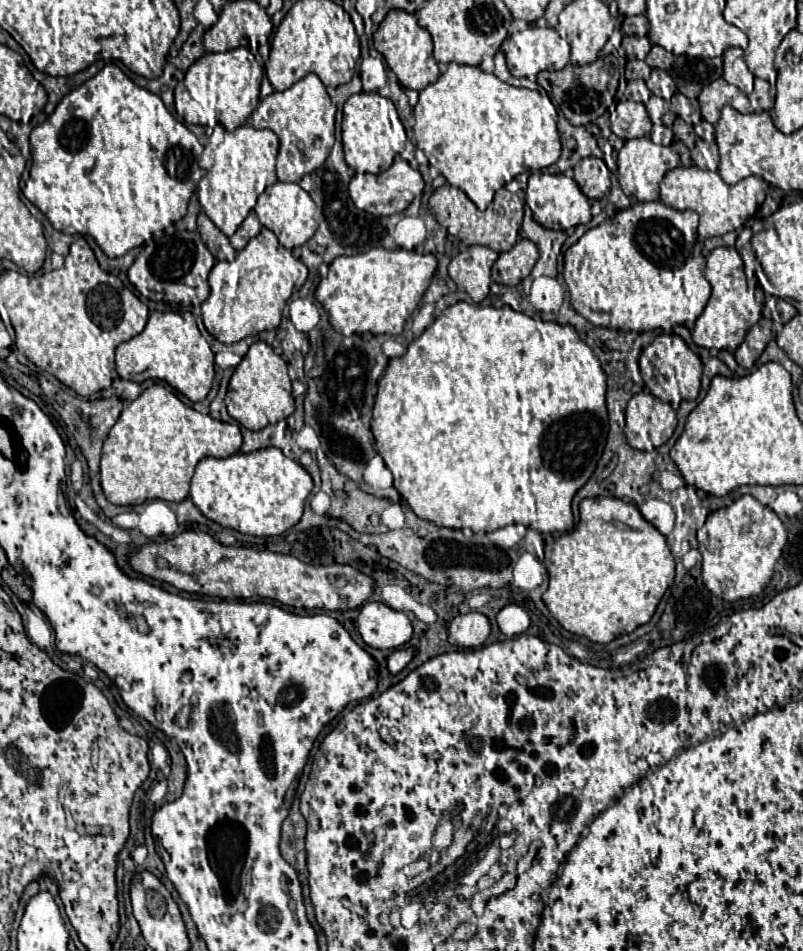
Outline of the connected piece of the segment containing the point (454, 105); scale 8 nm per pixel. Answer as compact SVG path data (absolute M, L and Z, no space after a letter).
M448 63L440 79L420 91L414 107L414 139L424 151L432 167L436 167L452 187L462 189L478 209L486 209L498 189L524 171L538 171L554 165L560 159L560 137L556 129L556 107L546 91L530 91L512 87L500 81L494 73L484 73L480 67Z

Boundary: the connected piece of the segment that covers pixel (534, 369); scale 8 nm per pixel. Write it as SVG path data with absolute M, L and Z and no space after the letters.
M458 301L442 311L434 323L408 345L406 355L390 359L384 377L378 381L378 395L374 403L372 435L374 445L384 459L386 467L394 475L396 491L406 499L410 509L420 517L438 527L464 529L470 527L474 533L490 533L510 523L522 523L538 533L564 533L574 527L572 499L580 487L592 477L596 461L600 461L606 435L608 435L608 411L606 411L606 373L600 367L598 357L592 349L578 337L572 325L560 325L556 322L532 319L524 313L514 311L512 307L482 307L476 303Z

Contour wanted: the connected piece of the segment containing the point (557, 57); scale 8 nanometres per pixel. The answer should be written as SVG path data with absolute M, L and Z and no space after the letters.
M530 25L524 31L512 33L502 43L502 51L506 53L506 63L514 77L534 77L540 71L558 71L570 61L568 41L562 39L554 29L540 29L536 25Z

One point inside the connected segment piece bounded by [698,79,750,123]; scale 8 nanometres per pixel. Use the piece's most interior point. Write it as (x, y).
(714, 96)

